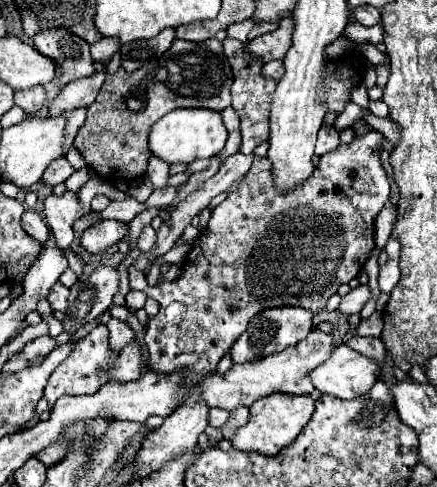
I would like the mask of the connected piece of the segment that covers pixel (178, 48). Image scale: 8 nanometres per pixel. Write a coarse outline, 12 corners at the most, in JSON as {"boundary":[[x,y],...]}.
{"boundary":[[217,38],[175,40],[105,76],[73,146],[103,180],[147,172],[151,126],[221,112],[231,66]]}

